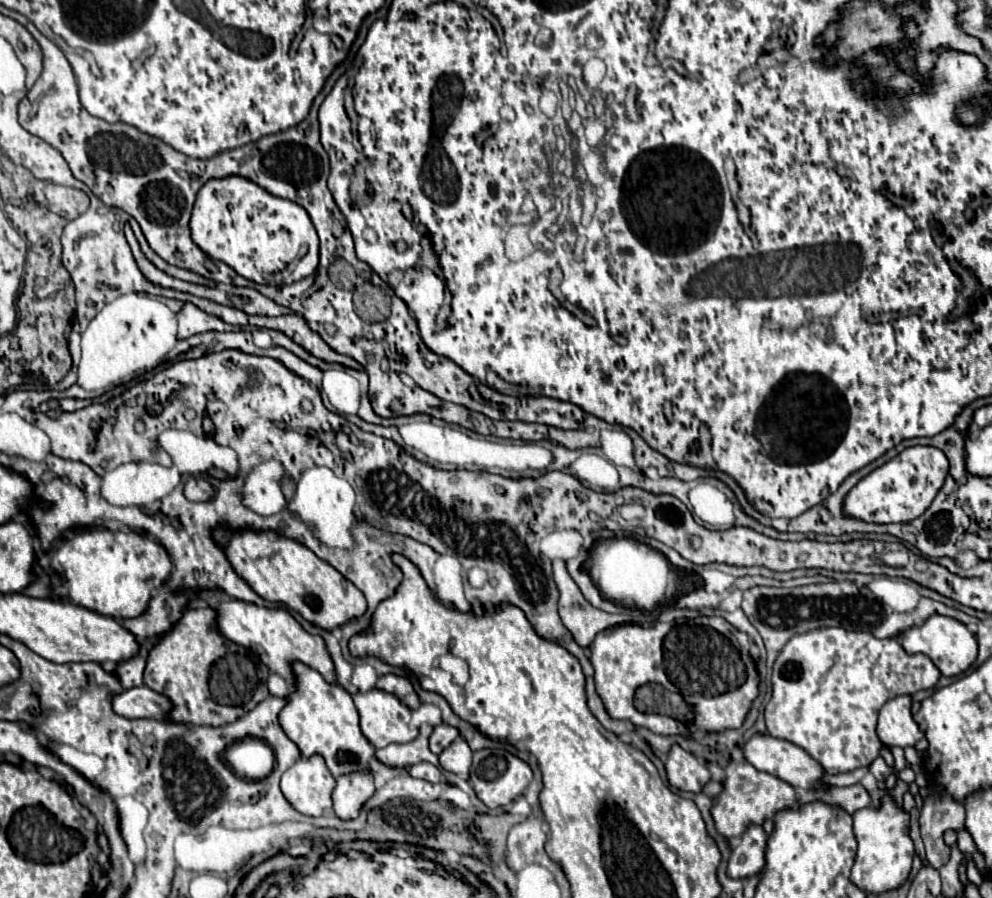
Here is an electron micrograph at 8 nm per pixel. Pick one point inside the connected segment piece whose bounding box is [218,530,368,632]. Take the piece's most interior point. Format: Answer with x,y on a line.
280,571

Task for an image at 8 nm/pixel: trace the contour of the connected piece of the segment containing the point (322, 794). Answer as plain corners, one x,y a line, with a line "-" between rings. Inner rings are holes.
322,756
310,760
300,758
292,764
280,782
284,798
292,808
306,816
326,816
332,810
332,790
336,786
334,776
326,768

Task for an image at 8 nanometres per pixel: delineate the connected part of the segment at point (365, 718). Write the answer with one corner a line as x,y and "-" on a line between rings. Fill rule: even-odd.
368,690
352,694
360,714
360,728
364,736
376,746
406,744
418,736
418,730
410,730
410,714
394,694
382,690

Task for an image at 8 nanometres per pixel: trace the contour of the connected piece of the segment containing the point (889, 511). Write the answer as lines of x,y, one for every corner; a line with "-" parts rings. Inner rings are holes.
912,446
862,478
844,498
846,518
870,524
904,524
918,518
934,500
948,476
948,458
934,446

